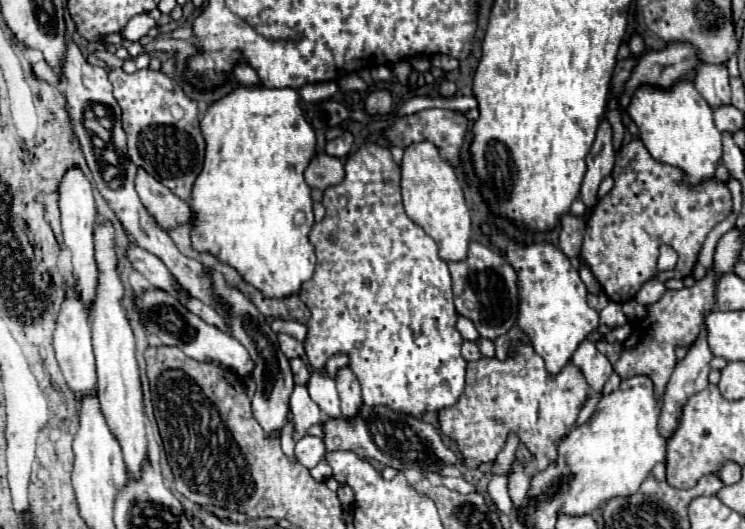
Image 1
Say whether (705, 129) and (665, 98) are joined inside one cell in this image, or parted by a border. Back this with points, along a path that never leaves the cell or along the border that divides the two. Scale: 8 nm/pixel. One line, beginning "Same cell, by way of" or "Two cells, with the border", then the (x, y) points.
Same cell, by way of (702, 135), (691, 124)

